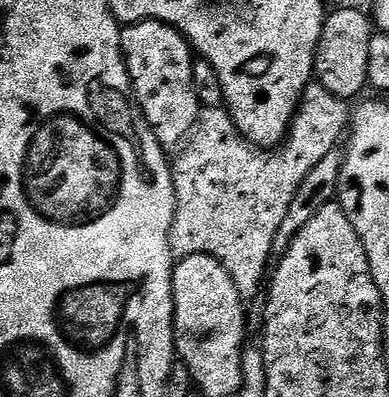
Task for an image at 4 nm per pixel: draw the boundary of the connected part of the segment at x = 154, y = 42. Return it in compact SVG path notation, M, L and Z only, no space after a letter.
M138 21L136 25L127 25L119 38L139 112L164 150L178 150L191 136L201 112L193 83L193 50L187 38L163 21Z

